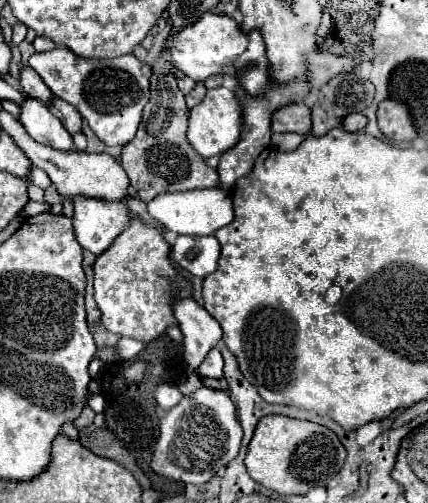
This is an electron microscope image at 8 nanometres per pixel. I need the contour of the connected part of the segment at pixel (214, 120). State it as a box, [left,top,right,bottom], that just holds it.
[187,86,243,158]

